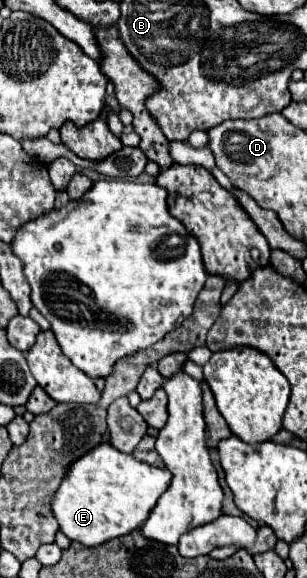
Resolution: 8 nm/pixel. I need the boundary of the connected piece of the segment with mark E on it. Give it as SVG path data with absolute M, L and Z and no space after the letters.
M99 444L67 470L53 500L53 514L69 540L81 542L83 546L99 546L139 530L169 482L169 470L139 462L131 454L117 452L111 444Z

